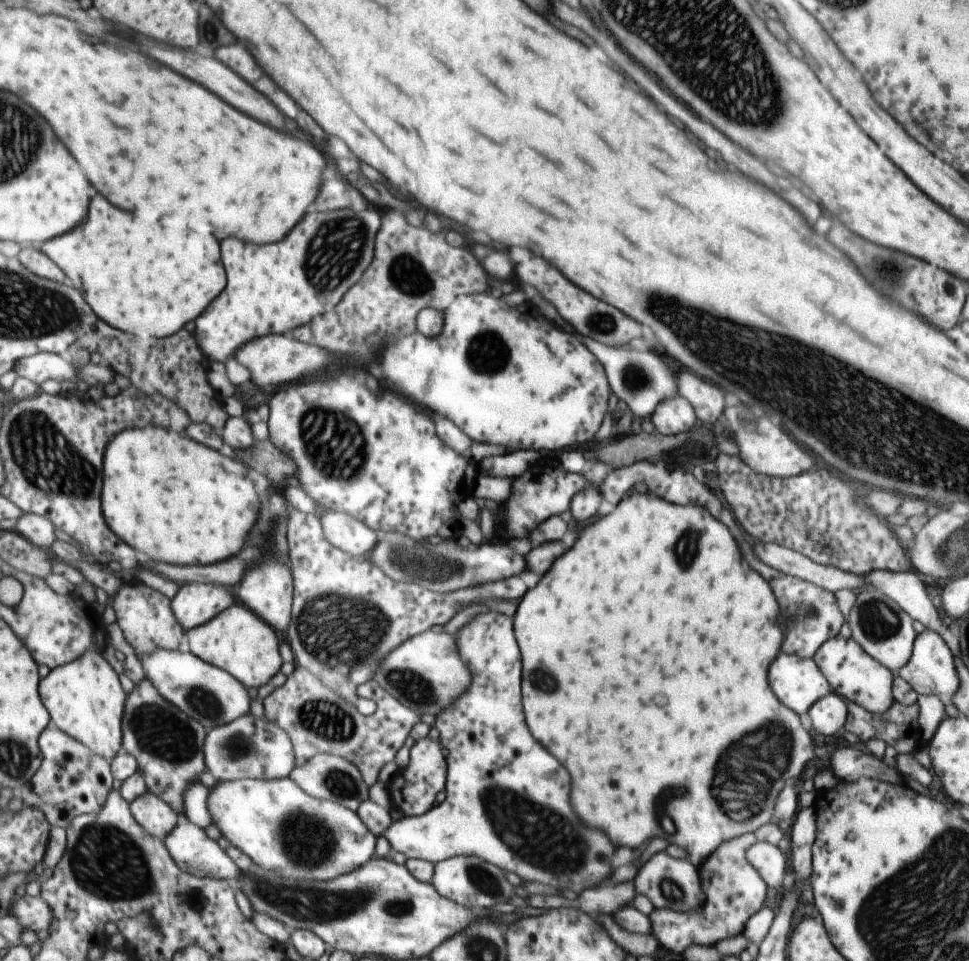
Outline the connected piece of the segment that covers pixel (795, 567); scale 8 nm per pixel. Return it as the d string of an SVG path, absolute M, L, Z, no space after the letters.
M753 540L751 548L753 548L753 554L761 562L767 562L767 566L771 566L775 570L783 570L783 574L802 578L805 582L815 584L815 586L832 593L837 592L837 590L856 590L868 585L863 579L863 575L842 571L835 566L825 566L813 562L806 556L793 552L793 550L784 546Z

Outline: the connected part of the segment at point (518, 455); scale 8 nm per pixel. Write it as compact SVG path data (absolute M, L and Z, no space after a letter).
M516 451L513 453L495 456L493 458L483 458L478 463L481 470L492 478L513 477L521 474L537 458L537 451Z

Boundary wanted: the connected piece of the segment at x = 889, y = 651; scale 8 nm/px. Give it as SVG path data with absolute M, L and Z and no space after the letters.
M876 588L856 593L855 602L848 613L852 639L889 672L899 670L901 666L907 664L916 636L911 627L911 621L911 618L895 602Z

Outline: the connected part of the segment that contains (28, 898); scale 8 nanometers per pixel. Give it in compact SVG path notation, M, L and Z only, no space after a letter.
M23 891L15 898L10 915L23 928L31 929L33 932L50 930L55 922L55 914L49 902L45 902L41 897L24 894Z

